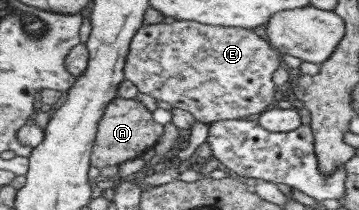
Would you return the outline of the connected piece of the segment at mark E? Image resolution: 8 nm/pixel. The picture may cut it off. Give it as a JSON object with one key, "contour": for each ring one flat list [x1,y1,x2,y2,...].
{"contour":[[175,20,170,24,145,23,139,29,131,43,125,76,138,86,141,93,165,101,173,108,185,109,194,116,194,121,210,124,226,119,242,119,271,107,276,87,270,77,280,64,280,53,252,30]]}

